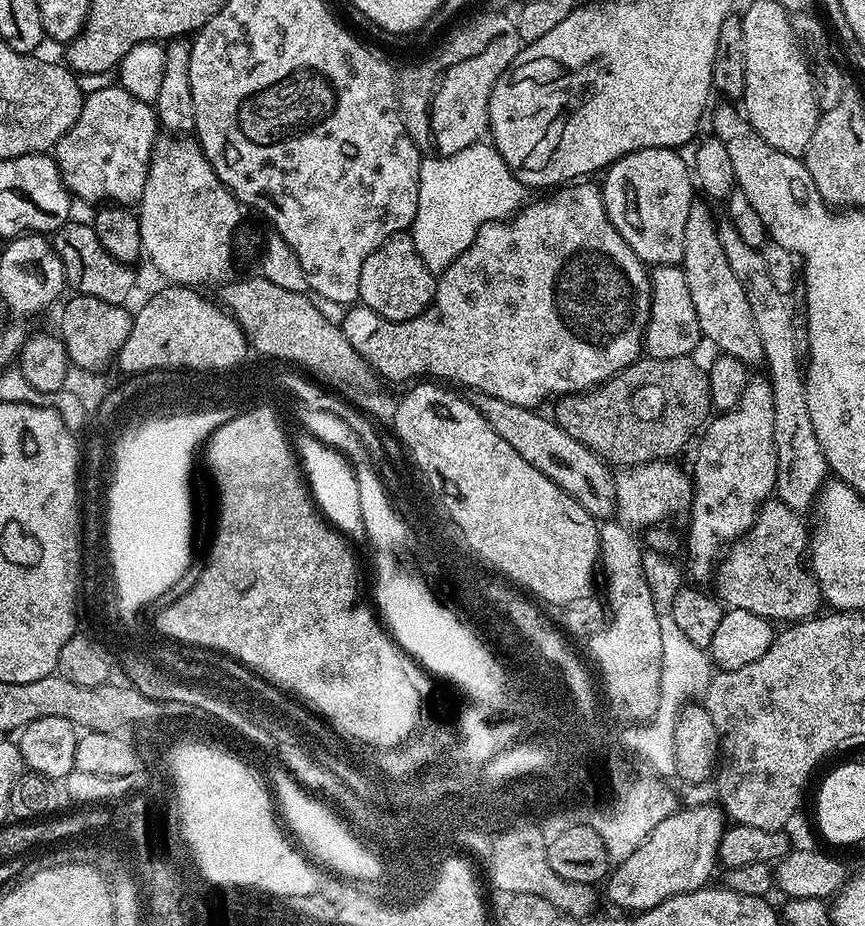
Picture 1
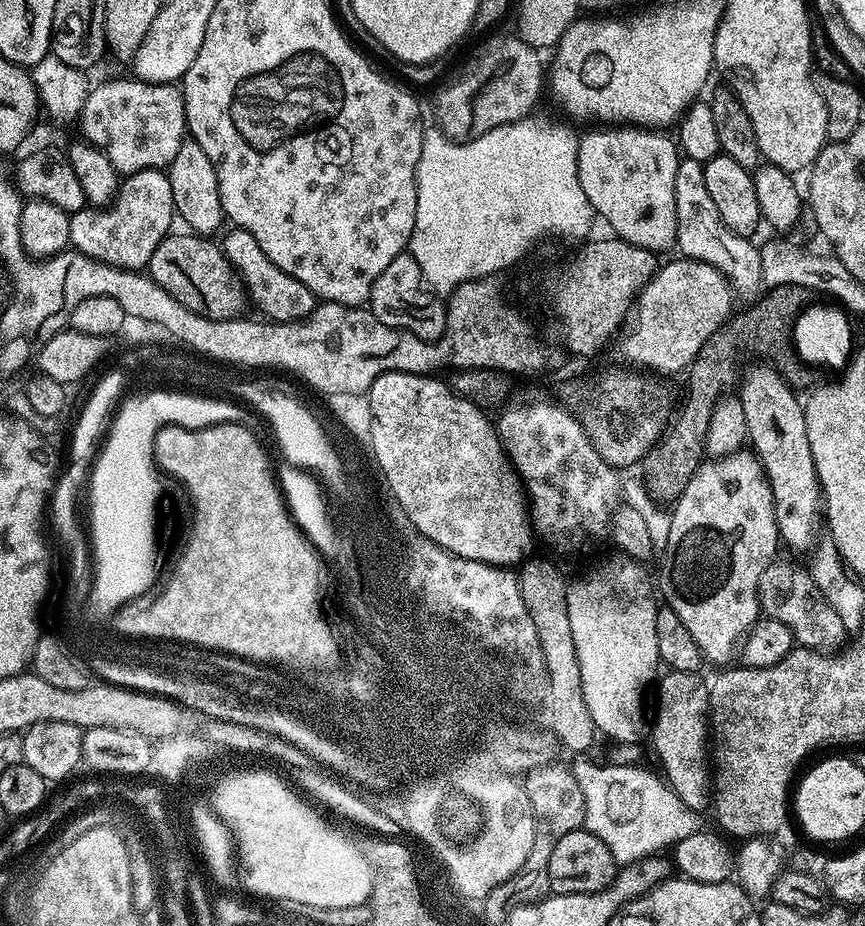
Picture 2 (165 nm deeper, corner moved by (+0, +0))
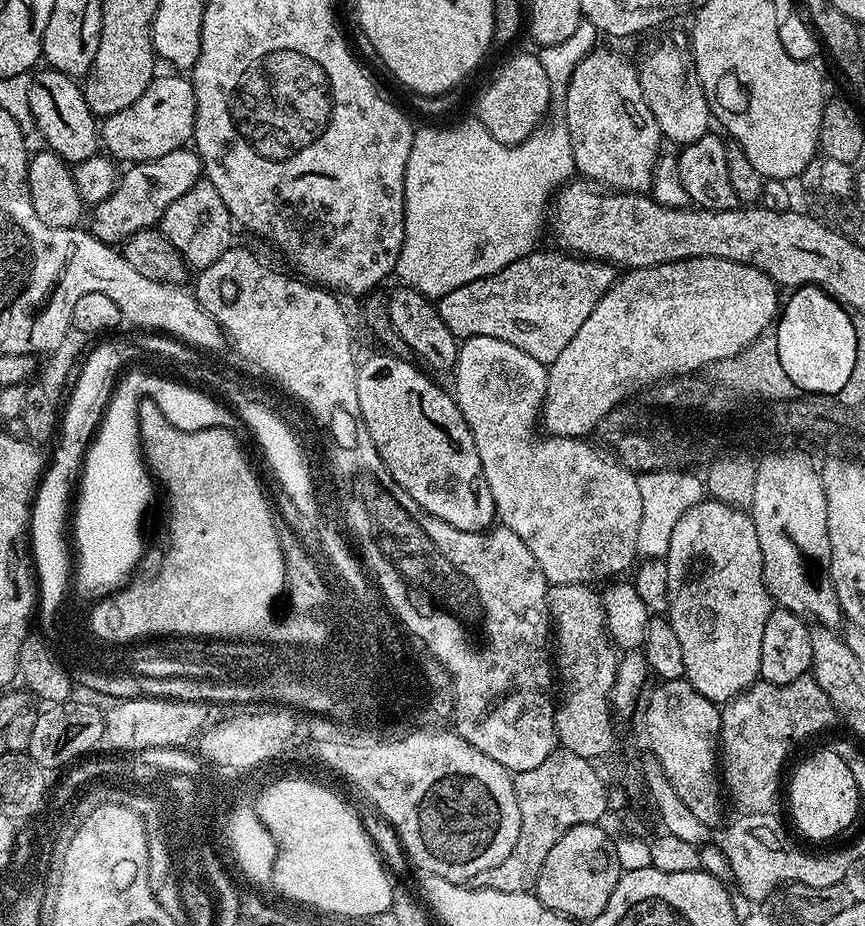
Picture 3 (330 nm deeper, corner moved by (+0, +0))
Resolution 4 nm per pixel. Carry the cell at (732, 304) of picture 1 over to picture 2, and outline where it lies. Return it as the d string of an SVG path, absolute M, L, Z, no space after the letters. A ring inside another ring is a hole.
M760 362L757 368L752 368L748 373L741 375L738 380L738 395L742 402L742 410L746 413L746 430L748 431L747 443L750 445L751 451L756 453L758 459L760 459L760 465L764 467L764 473L766 478L770 482L770 490L774 494L774 514L776 515L776 521L778 522L778 530L780 531L780 539L785 545L790 544L794 548L808 548L811 549L813 545L817 543L818 535L816 536L816 530L820 526L820 518L822 522L822 489L820 487L820 479L816 476L816 467L814 466L814 458L810 454L810 438L806 438L806 418L804 417L804 405L801 397L796 397L794 393L793 385L789 384L775 367L768 362Z

